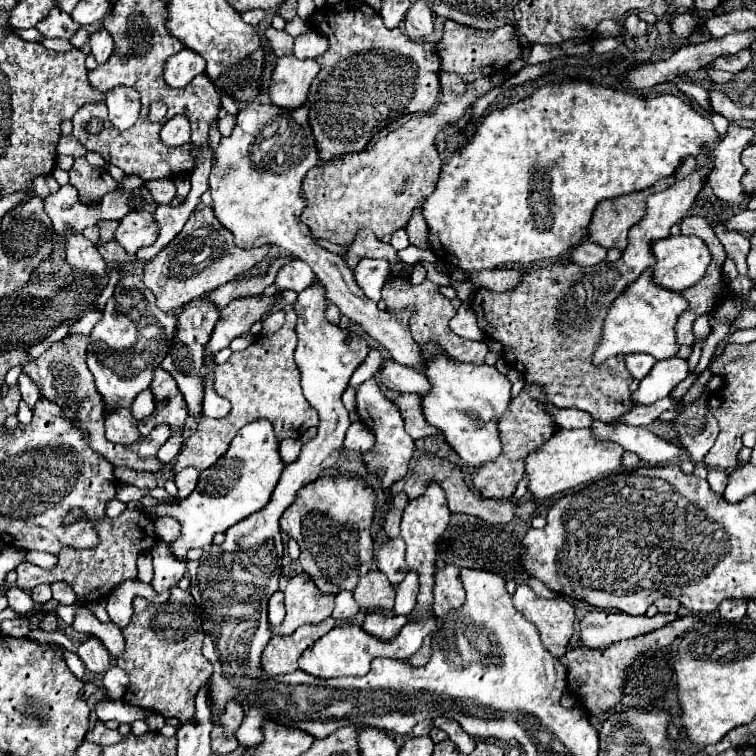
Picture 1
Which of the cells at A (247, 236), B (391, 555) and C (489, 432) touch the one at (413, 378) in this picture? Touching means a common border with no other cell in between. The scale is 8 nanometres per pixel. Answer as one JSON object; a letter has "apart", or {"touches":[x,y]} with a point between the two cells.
{"A":{"touches":[402,363]},"B":"apart","C":{"touches":[427,381]}}

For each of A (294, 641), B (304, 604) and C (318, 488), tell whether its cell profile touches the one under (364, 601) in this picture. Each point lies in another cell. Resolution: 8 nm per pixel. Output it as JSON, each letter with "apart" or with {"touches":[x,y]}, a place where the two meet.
{"A":"apart","B":"apart","C":{"touches":[362,577]}}

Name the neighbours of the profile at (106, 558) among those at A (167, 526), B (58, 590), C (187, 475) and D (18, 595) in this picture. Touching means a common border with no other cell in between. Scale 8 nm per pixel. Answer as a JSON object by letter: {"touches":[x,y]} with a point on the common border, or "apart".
{"A":{"touches":[154,529]},"B":{"touches":[69,585]},"C":"apart","D":{"touches":[21,588]}}

